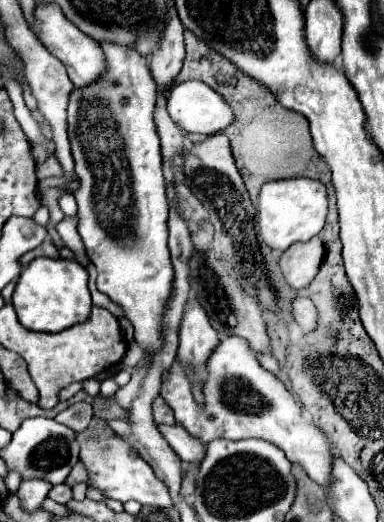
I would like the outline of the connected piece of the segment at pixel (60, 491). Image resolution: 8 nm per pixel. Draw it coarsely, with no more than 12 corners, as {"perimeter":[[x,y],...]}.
{"perimeter":[[66,484],[52,486],[48,498],[66,504],[72,490]]}

